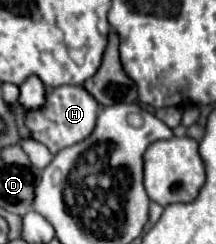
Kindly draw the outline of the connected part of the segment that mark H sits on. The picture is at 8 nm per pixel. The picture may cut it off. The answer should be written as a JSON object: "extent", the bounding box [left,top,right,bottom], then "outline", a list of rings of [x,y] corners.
{"extent":[26,86,98,154],"outline":[[[60,86],[48,92],[44,108],[28,112],[26,126],[32,130],[34,140],[42,142],[52,154],[56,154],[58,150],[84,140],[96,126],[96,116],[98,116],[98,102],[82,86]]]}

